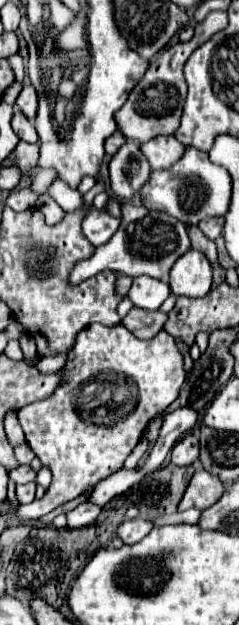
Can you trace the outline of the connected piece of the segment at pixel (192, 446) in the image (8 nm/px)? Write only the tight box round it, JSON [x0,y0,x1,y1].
[172,433,200,465]

